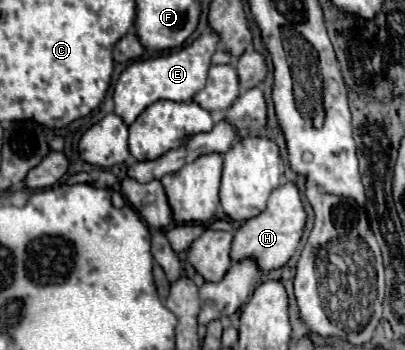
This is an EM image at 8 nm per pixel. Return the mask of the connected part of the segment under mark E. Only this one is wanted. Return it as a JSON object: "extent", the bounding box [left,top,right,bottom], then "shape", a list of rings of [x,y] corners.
{"extent":[114,31,220,125],"shape":[[[210,31],[200,35],[192,45],[186,45],[166,54],[152,57],[152,59],[135,60],[118,79],[114,87],[114,113],[124,119],[126,125],[130,125],[148,105],[160,99],[170,101],[192,101],[192,97],[204,87],[212,55],[220,43],[220,37]]]}

